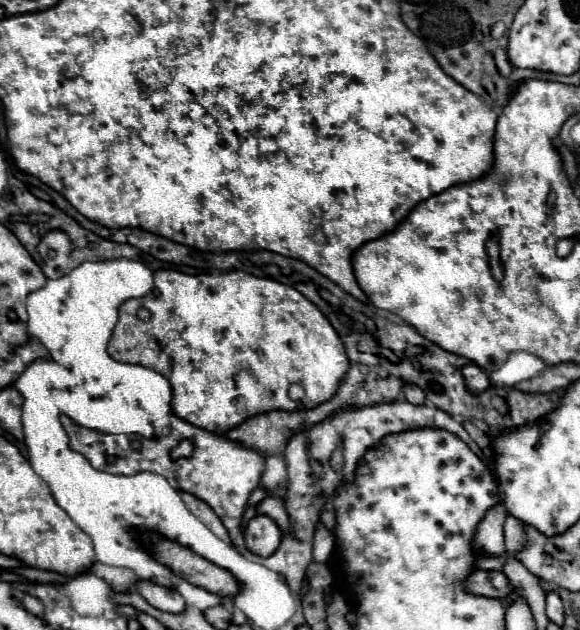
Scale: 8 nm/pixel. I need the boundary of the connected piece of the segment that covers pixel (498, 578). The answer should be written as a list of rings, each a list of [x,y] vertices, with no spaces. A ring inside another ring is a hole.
[[[474,571],[468,577],[468,591],[498,599],[506,599],[510,593],[514,593],[508,577],[502,571]]]

